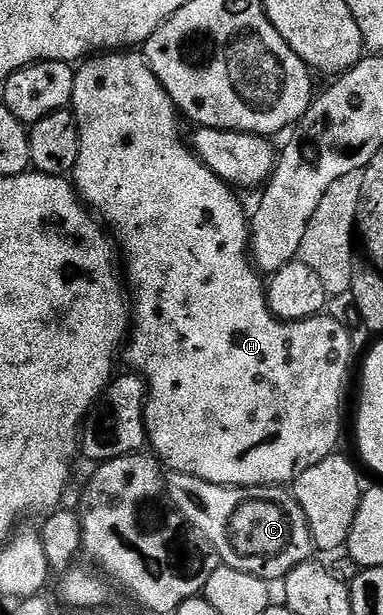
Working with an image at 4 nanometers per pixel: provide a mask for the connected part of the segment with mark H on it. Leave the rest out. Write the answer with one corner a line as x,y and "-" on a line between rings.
132,49
100,53
95,57
85,58
75,68
75,72
70,110
76,116
80,152
70,179
76,188
76,194
114,236
119,250
128,251
126,287
130,292
130,338
126,343
126,355
128,351
128,363
132,366
129,368
148,384
148,401
144,404
147,446
153,447
151,450
155,458
169,472
198,477
207,483
217,483
223,487
275,487
291,484
302,473
306,473
306,469
318,465
318,461
337,450
336,442
340,439
340,406
344,403
344,390
348,387
348,374
352,371
351,333
338,320
331,319
328,313
287,323
270,310
265,280
260,280
263,279
261,272
256,270
250,254
249,212
244,212
243,205
236,200
237,192
196,156
185,136
184,139
180,136
181,116
143,54

